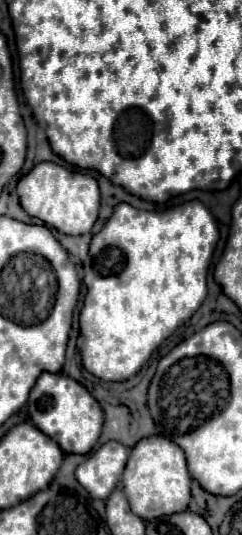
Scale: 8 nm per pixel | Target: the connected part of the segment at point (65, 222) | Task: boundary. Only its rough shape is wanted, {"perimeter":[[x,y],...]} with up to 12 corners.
{"perimeter":[[37,163],[17,183],[21,207],[65,235],[99,215],[91,175]]}

